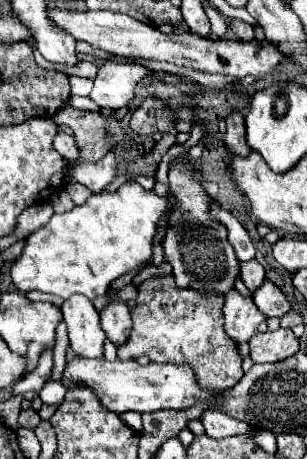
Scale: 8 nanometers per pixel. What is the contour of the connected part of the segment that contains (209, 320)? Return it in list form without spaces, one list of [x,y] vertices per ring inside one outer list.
[[[154,277],[138,285],[138,297],[136,307],[132,309],[133,329],[126,341],[118,349],[120,359],[138,359],[146,355],[150,361],[156,363],[192,363],[192,369],[198,377],[198,383],[206,389],[226,389],[236,385],[244,371],[242,371],[242,357],[238,351],[238,345],[226,335],[224,321],[222,321],[222,305],[224,295],[218,293],[200,293],[190,287],[178,287],[174,277]]]

